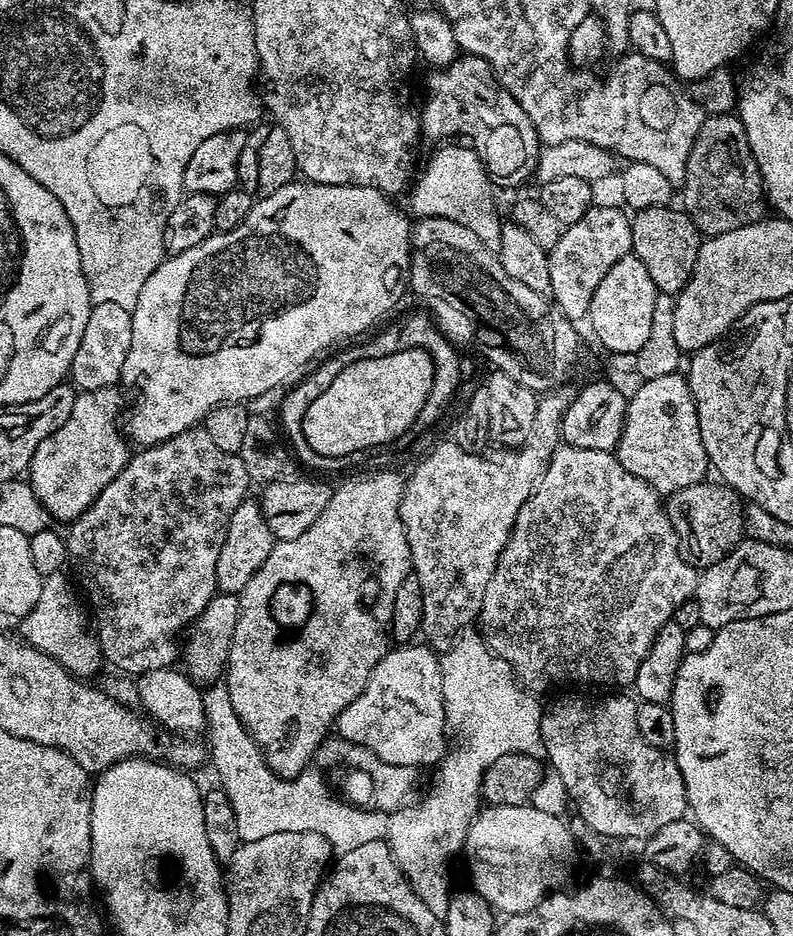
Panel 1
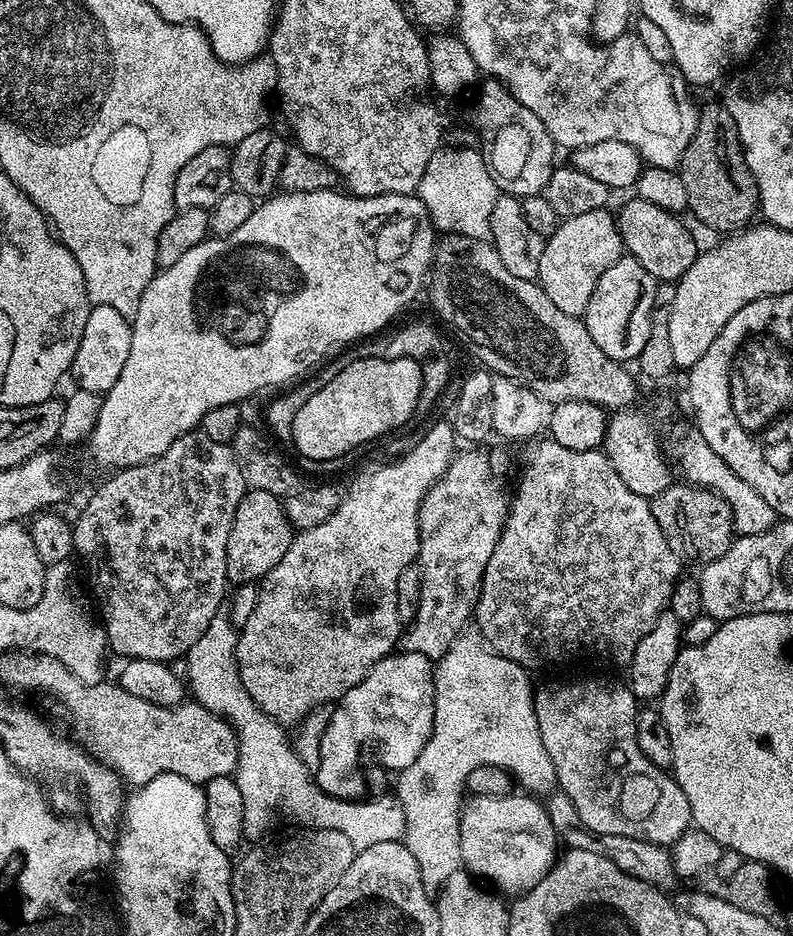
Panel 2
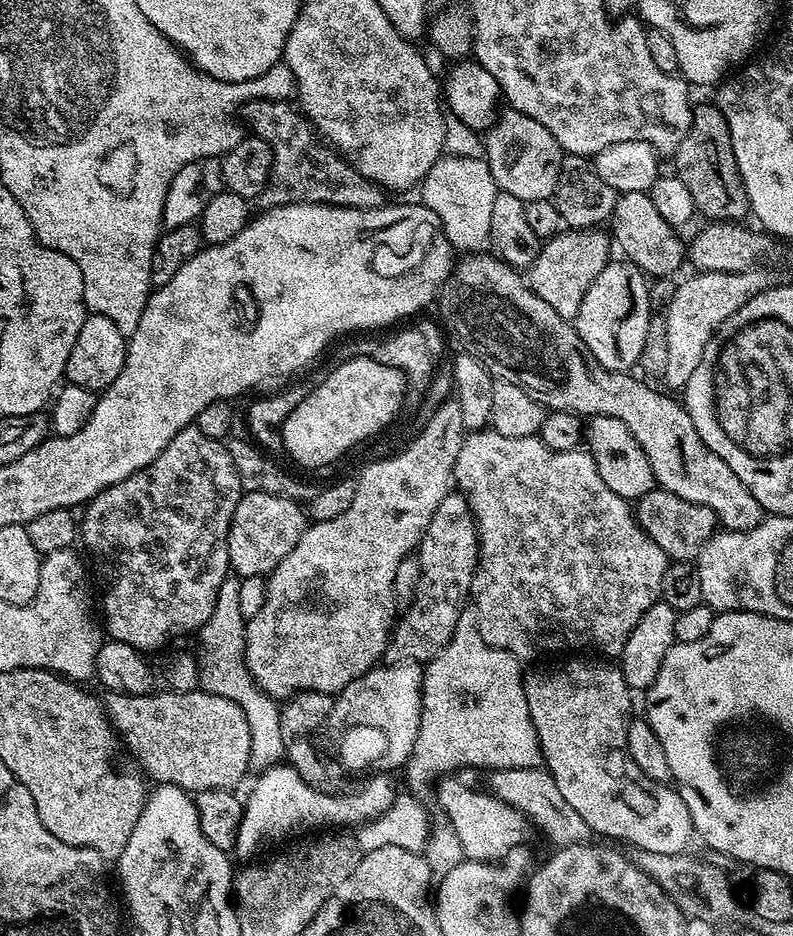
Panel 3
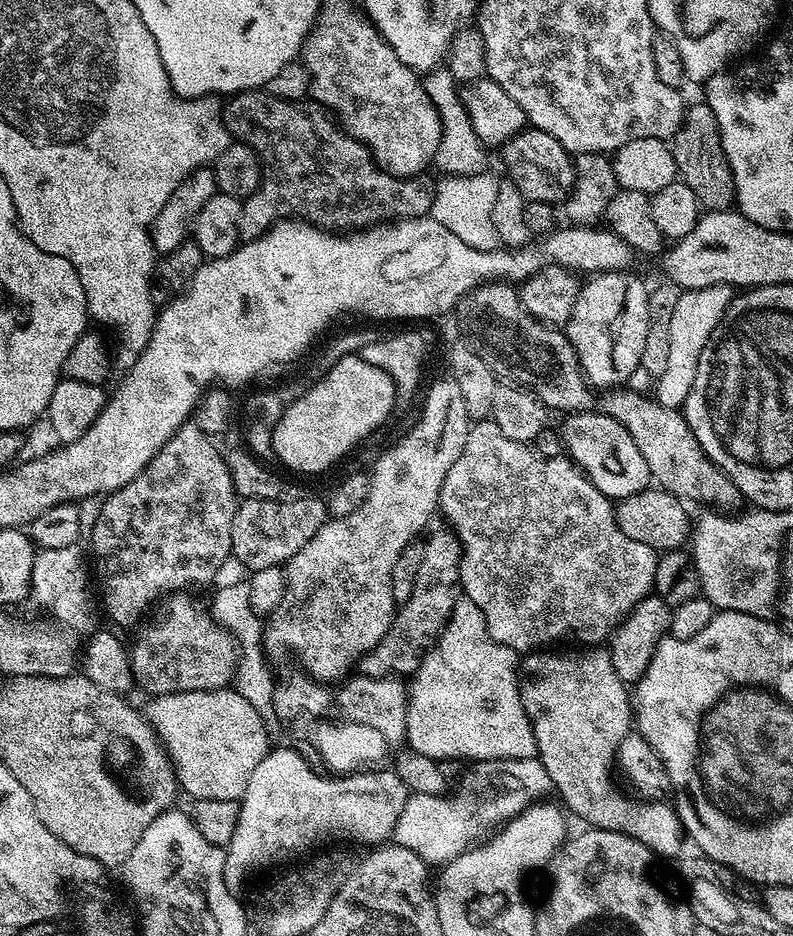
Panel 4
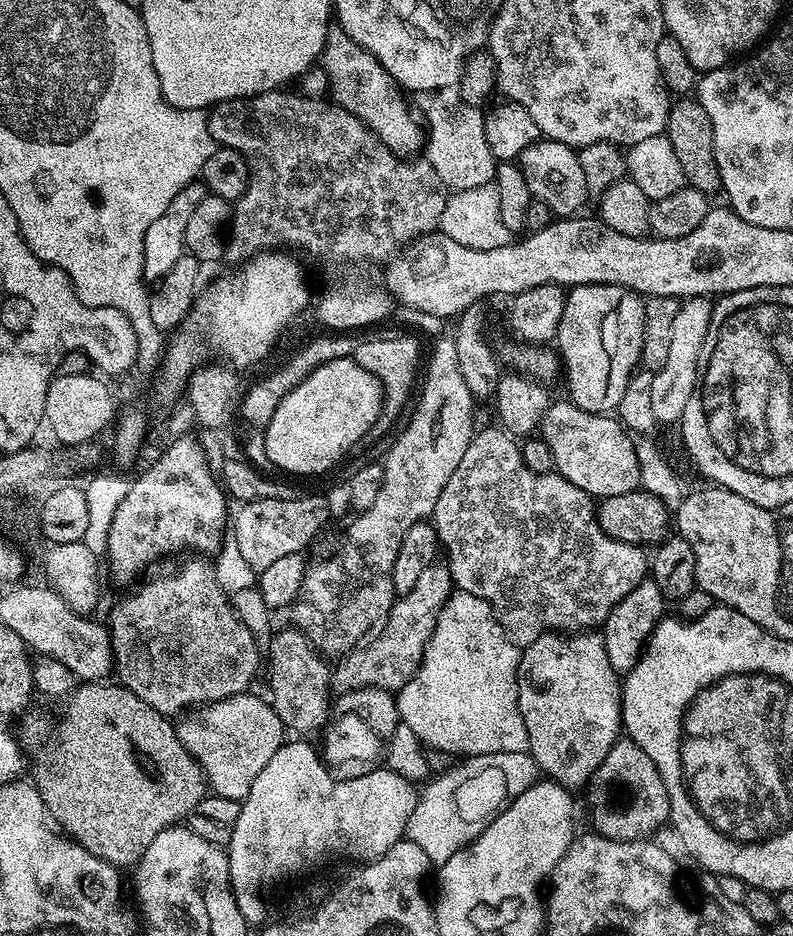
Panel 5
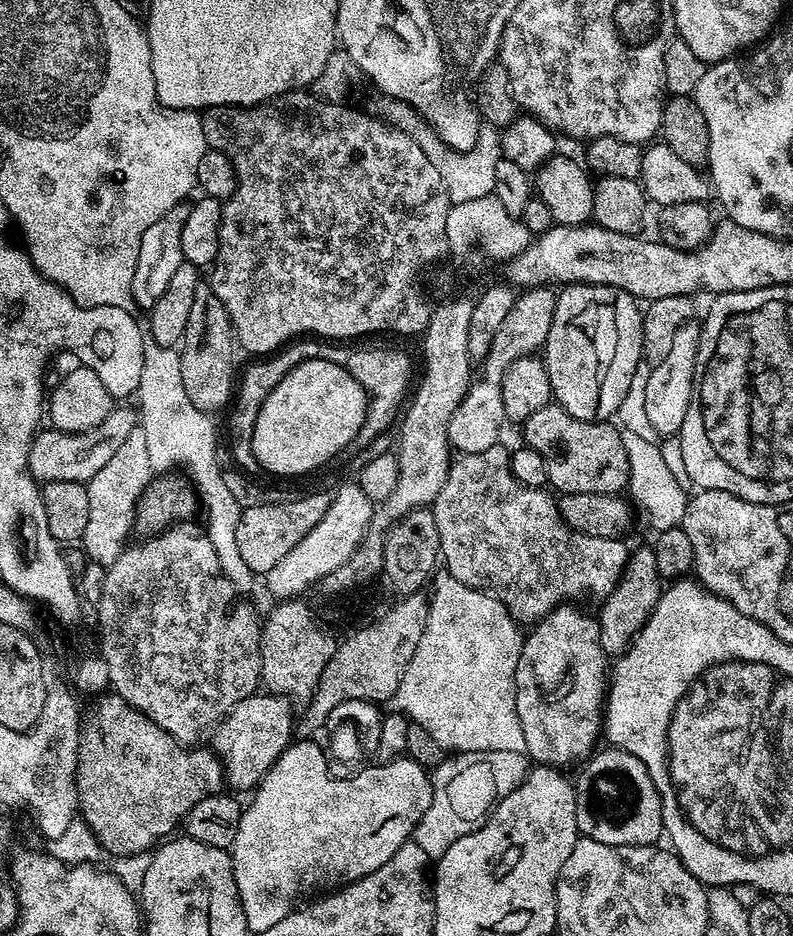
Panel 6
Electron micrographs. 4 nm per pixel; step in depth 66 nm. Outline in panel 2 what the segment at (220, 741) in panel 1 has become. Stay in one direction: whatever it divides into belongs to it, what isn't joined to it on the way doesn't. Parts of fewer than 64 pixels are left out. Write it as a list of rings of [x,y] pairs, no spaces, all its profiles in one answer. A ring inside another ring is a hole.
[[[224,616],[213,618],[210,626],[206,626],[206,634],[190,646],[186,657],[188,663],[188,676],[186,684],[190,689],[190,696],[195,703],[201,704],[206,710],[220,717],[225,725],[234,733],[234,759],[236,771],[234,779],[238,790],[242,794],[242,806],[246,806],[246,828],[249,833],[260,832],[272,820],[274,812],[282,811],[296,820],[301,820],[301,825],[326,830],[338,830],[338,834],[346,834],[353,846],[359,850],[375,846],[378,842],[400,840],[404,835],[404,811],[400,801],[395,795],[383,794],[375,798],[364,798],[359,802],[354,800],[340,800],[324,793],[316,784],[313,773],[308,772],[306,766],[296,755],[293,745],[284,738],[285,729],[277,724],[271,716],[255,704],[246,694],[236,669],[236,637],[237,629],[231,619]]]

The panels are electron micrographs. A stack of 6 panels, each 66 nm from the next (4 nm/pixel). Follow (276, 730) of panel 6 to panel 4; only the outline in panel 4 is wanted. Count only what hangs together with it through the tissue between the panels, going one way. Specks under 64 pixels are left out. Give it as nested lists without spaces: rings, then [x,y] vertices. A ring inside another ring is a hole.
[[[229,686],[219,688],[218,690],[196,690],[194,692],[171,692],[166,696],[152,696],[148,705],[143,705],[142,711],[146,719],[150,722],[150,726],[156,732],[156,736],[160,739],[164,749],[168,751],[168,757],[172,759],[172,769],[176,771],[176,783],[181,789],[184,788],[189,792],[192,800],[205,800],[206,798],[222,798],[223,800],[241,800],[246,790],[246,782],[250,782],[250,774],[254,774],[254,769],[258,767],[258,762],[262,762],[262,758],[270,750],[268,744],[268,728],[264,725],[265,717],[254,706],[250,706],[250,702],[246,702],[246,698],[242,698],[242,694],[236,692],[235,687]]]

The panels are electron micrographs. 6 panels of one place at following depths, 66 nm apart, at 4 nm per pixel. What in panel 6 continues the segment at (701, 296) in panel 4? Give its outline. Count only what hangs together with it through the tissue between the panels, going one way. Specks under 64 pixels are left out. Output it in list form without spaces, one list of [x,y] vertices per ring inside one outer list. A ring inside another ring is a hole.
[[[699,323],[684,324],[674,338],[670,354],[662,358],[662,362],[658,362],[650,374],[650,380],[646,385],[646,413],[660,438],[675,437],[686,418],[686,410],[692,401],[694,385],[698,379],[700,330]]]

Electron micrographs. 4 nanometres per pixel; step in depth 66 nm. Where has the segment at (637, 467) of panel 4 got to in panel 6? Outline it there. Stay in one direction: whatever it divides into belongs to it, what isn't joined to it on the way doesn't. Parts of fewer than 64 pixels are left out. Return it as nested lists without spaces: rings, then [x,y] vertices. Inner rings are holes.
[[[549,402],[525,420],[523,443],[538,450],[546,462],[548,484],[557,493],[593,492],[594,494],[620,494],[628,485],[628,459],[626,446],[622,446],[620,432],[608,422],[586,422],[566,414],[555,402]]]

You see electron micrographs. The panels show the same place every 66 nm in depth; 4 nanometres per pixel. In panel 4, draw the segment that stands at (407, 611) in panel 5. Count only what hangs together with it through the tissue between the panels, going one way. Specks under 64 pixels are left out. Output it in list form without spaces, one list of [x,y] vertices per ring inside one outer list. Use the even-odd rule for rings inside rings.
[[[445,530],[436,532],[429,540],[423,541],[424,553],[422,566],[418,566],[418,578],[414,578],[414,590],[410,599],[396,610],[390,630],[364,655],[358,668],[361,673],[370,678],[404,678],[409,675],[408,651],[411,648],[427,650],[435,644],[440,631],[448,625],[450,614],[454,610],[457,600],[461,599],[460,586],[460,540],[455,532]]]

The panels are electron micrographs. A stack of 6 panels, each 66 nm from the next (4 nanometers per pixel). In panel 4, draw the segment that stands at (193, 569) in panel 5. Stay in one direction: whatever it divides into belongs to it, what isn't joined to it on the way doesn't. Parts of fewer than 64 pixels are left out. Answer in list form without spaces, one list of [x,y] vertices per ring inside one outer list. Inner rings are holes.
[[[188,594],[165,596],[151,609],[150,615],[135,629],[136,641],[130,644],[128,661],[132,663],[132,678],[137,689],[145,688],[152,696],[166,696],[171,692],[218,690],[229,687],[236,674],[236,639]]]

